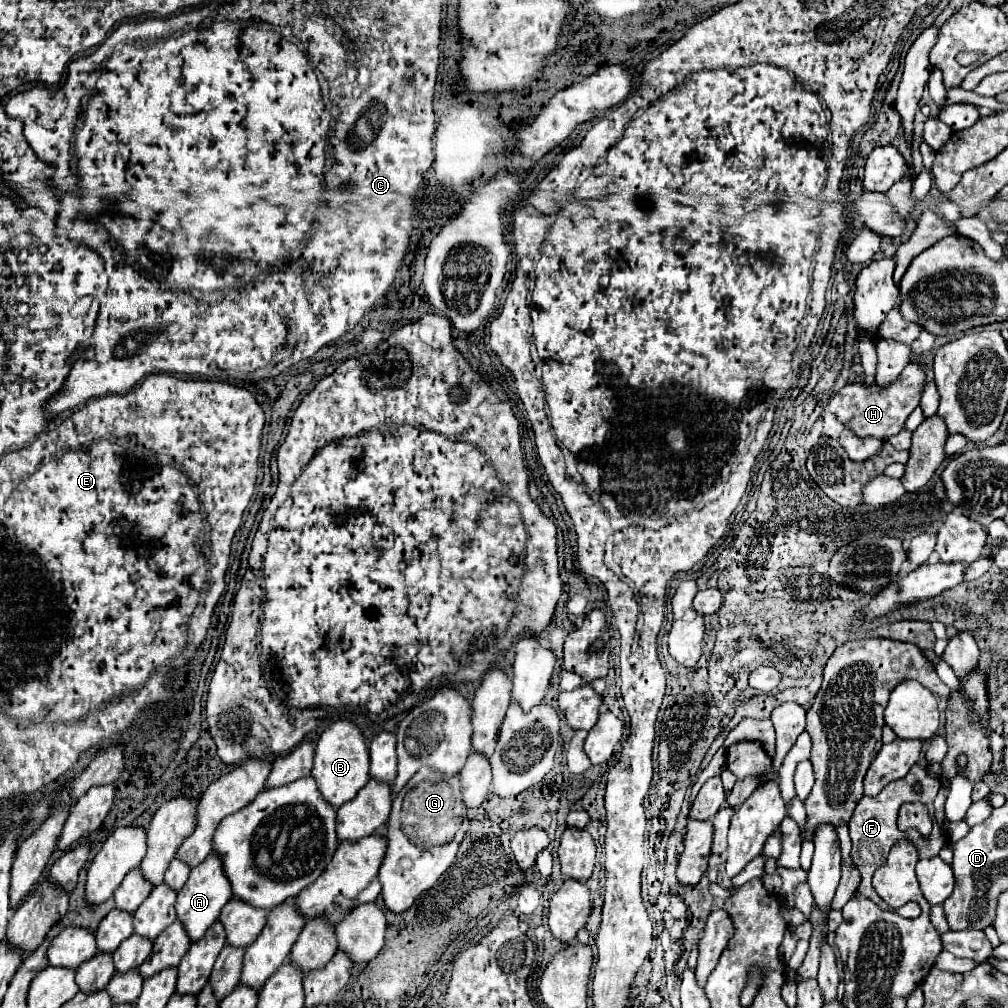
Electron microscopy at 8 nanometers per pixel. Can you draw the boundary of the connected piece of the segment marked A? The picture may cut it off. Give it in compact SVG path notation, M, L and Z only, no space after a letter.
M211 853L201 865L193 867L191 869L191 875L185 883L185 887L179 891L177 895L177 903L175 903L175 909L177 909L177 917L179 921L185 925L189 937L193 941L201 939L205 935L205 931L219 919L219 913L221 909L225 907L225 903L231 899L231 883L223 871L223 861L217 853Z

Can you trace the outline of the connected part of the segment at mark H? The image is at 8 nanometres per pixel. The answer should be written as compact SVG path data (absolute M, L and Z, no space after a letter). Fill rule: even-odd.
M907 365L903 373L889 383L885 389L879 385L867 387L865 383L847 383L839 393L835 393L829 401L829 411L843 423L847 425L857 437L875 437L875 439L889 439L897 435L903 429L905 419L909 413L919 405L921 399L921 389L925 383L925 375L917 365Z

